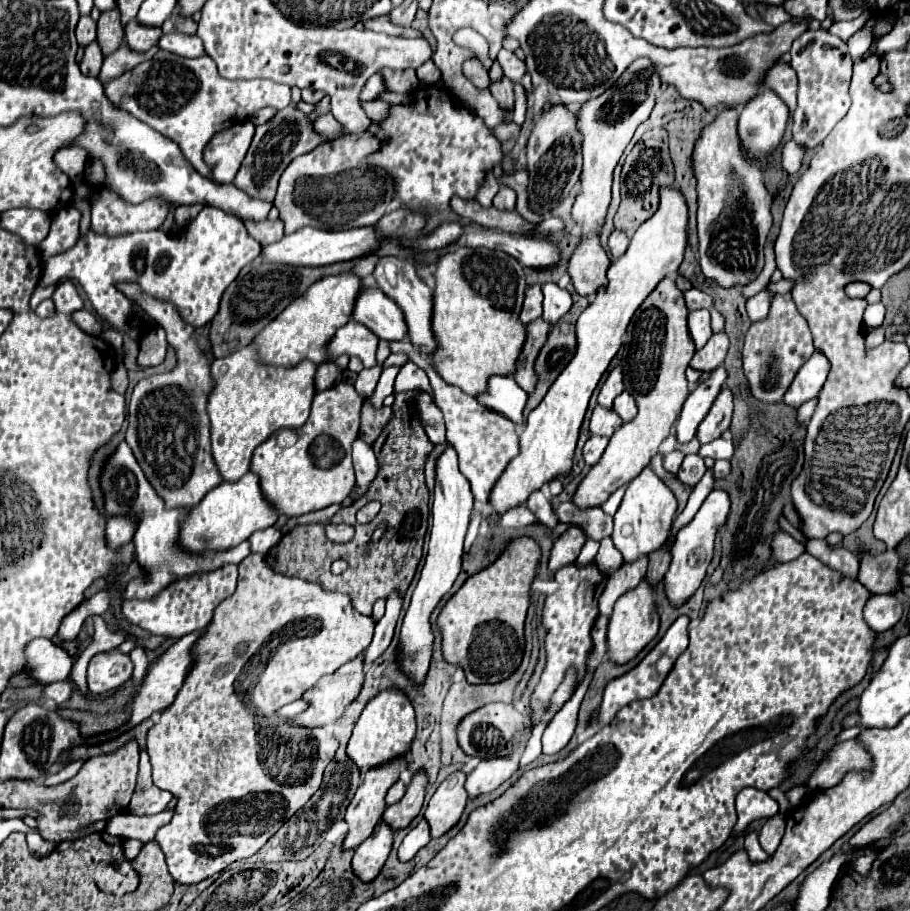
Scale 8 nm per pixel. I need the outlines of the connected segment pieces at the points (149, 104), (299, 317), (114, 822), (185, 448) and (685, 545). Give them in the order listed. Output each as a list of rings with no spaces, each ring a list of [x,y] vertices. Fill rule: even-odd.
[[[159,51],[151,61],[145,61],[141,65],[133,67],[129,73],[115,77],[113,81],[103,83],[103,89],[105,89],[105,97],[109,101],[113,101],[115,107],[127,111],[135,119],[143,121],[145,125],[149,125],[151,129],[161,133],[163,137],[175,141],[179,145],[179,149],[183,151],[183,155],[187,157],[187,161],[201,173],[201,177],[209,177],[209,179],[213,179],[213,177],[209,175],[209,167],[205,167],[203,149],[215,133],[251,117],[261,107],[271,105],[275,109],[285,109],[291,103],[291,87],[289,85],[281,85],[272,79],[263,78],[255,78],[253,81],[221,79],[221,75],[217,73],[217,67],[209,55],[187,59],[187,57],[173,55],[169,51]]]
[[[353,271],[329,275],[313,283],[305,295],[301,295],[297,301],[287,305],[283,313],[255,337],[253,343],[259,347],[261,359],[265,363],[279,367],[293,367],[303,359],[311,359],[317,365],[325,363],[327,343],[333,339],[337,329],[351,319],[353,305],[357,293],[361,293],[361,287],[363,287],[363,279]]]
[[[161,811],[157,815],[143,815],[143,817],[137,817],[133,813],[121,813],[109,819],[105,831],[121,839],[139,839],[143,843],[149,843],[155,837],[157,829],[169,823],[169,819],[171,811]]]
[[[121,283],[117,289],[131,297],[133,303],[165,329],[167,341],[177,353],[177,367],[173,371],[137,383],[129,403],[125,441],[149,483],[165,499],[167,507],[193,507],[205,497],[205,493],[221,483],[209,445],[209,417],[205,415],[209,385],[213,385],[213,377],[209,377],[209,361],[197,347],[193,337],[195,329],[185,325],[173,303],[145,295],[137,283]]]
[[[711,491],[709,497],[703,501],[701,509],[697,511],[697,515],[693,517],[693,521],[677,533],[675,545],[671,549],[671,565],[663,579],[665,595],[673,607],[681,607],[683,603],[687,603],[695,595],[695,591],[701,587],[707,567],[713,559],[715,533],[727,521],[727,513],[729,513],[729,495],[725,491]]]

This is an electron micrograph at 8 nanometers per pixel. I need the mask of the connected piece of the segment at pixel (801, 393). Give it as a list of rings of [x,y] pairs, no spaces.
[[[813,353],[813,357],[799,369],[791,387],[785,393],[785,405],[799,409],[805,401],[817,397],[821,391],[825,377],[829,373],[829,361],[821,353]]]

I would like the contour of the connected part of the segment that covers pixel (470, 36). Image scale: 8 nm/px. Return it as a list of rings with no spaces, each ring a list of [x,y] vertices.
[[[471,27],[459,29],[459,31],[453,35],[453,41],[455,41],[459,47],[467,47],[467,49],[475,51],[477,57],[479,57],[479,61],[487,67],[487,71],[491,69],[493,61],[487,57],[487,41],[485,41],[475,29],[471,29]]]

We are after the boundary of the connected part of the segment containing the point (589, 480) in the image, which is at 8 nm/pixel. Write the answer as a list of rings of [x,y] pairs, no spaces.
[[[657,285],[655,291],[643,301],[623,339],[623,373],[625,391],[637,401],[639,413],[633,421],[623,423],[611,437],[601,461],[581,481],[573,503],[581,509],[599,507],[615,489],[635,479],[659,451],[659,445],[671,433],[681,407],[689,395],[685,369],[695,353],[693,341],[687,331],[687,307],[683,293],[671,285]]]

